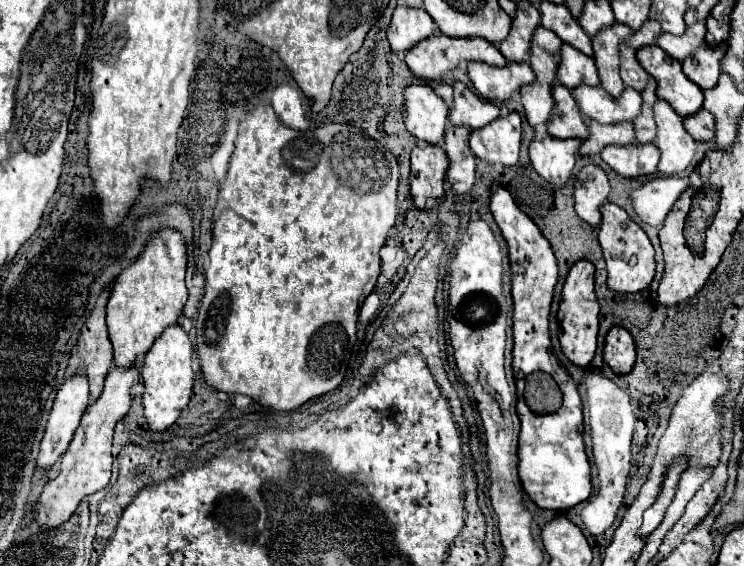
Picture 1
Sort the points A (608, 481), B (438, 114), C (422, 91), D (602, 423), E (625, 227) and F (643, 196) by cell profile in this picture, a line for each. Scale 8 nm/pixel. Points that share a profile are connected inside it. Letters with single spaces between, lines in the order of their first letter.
A D
B C
E
F

